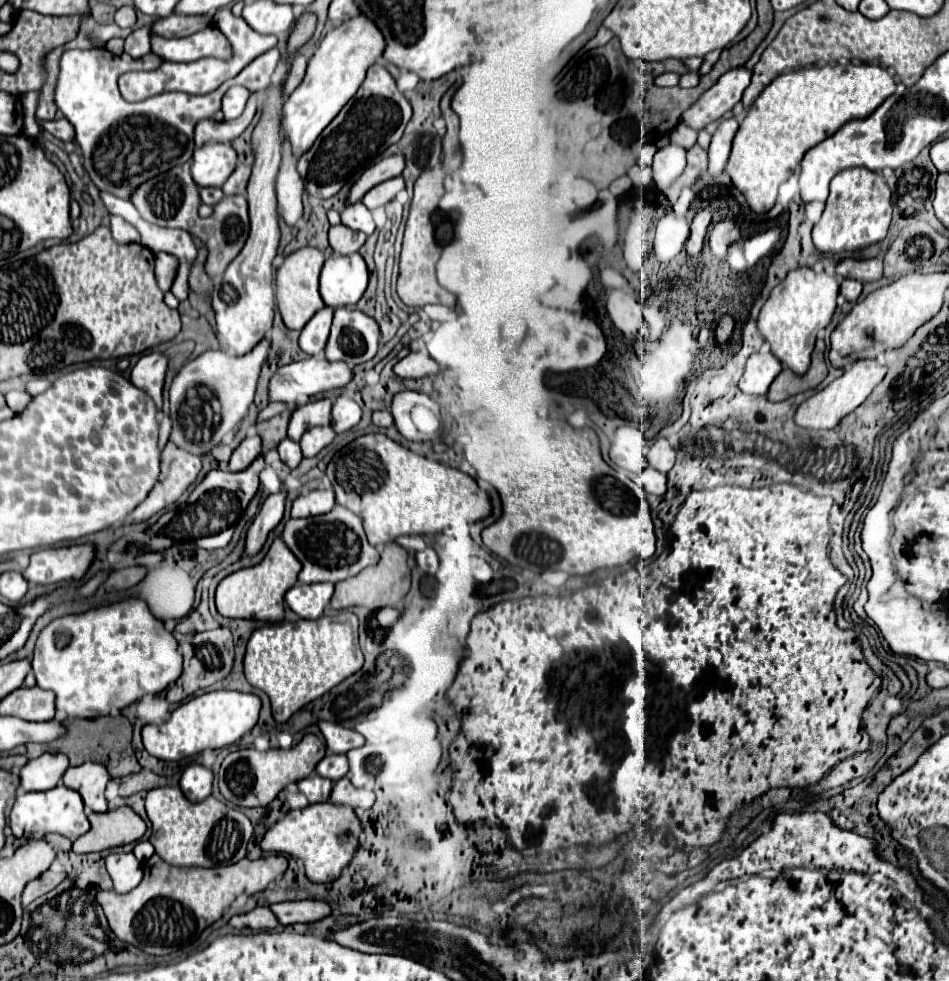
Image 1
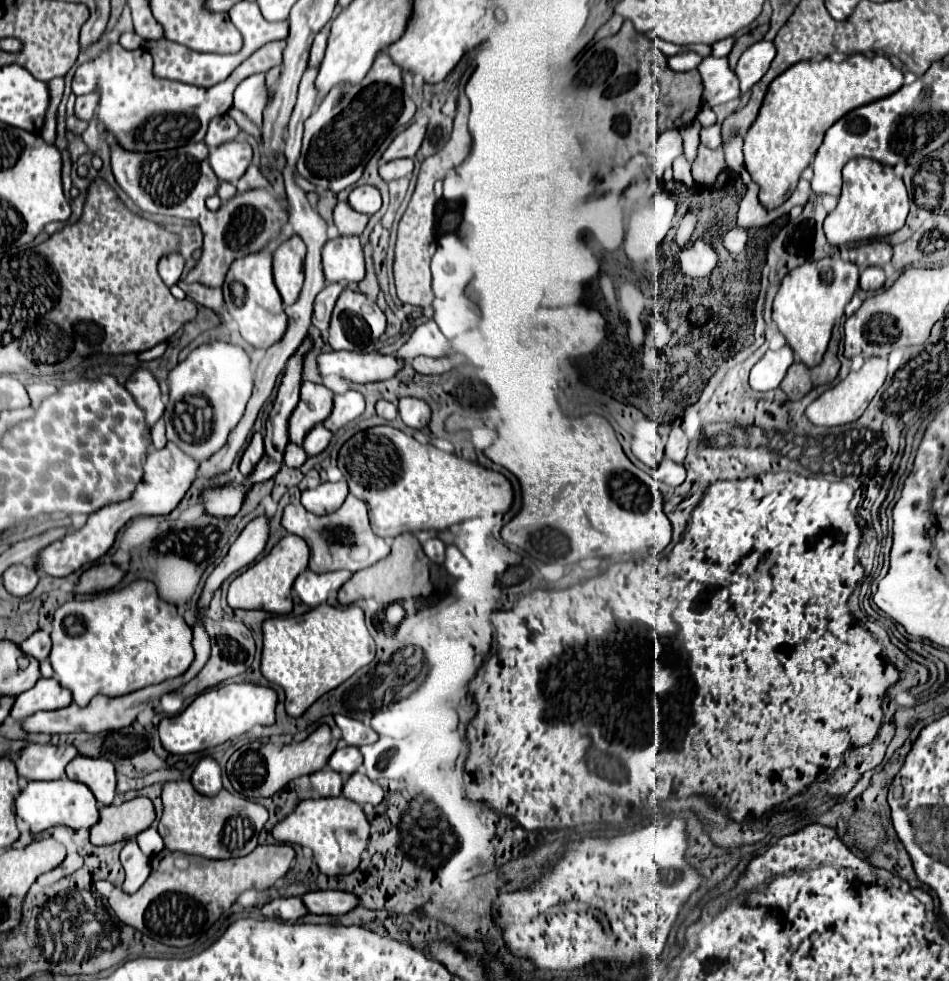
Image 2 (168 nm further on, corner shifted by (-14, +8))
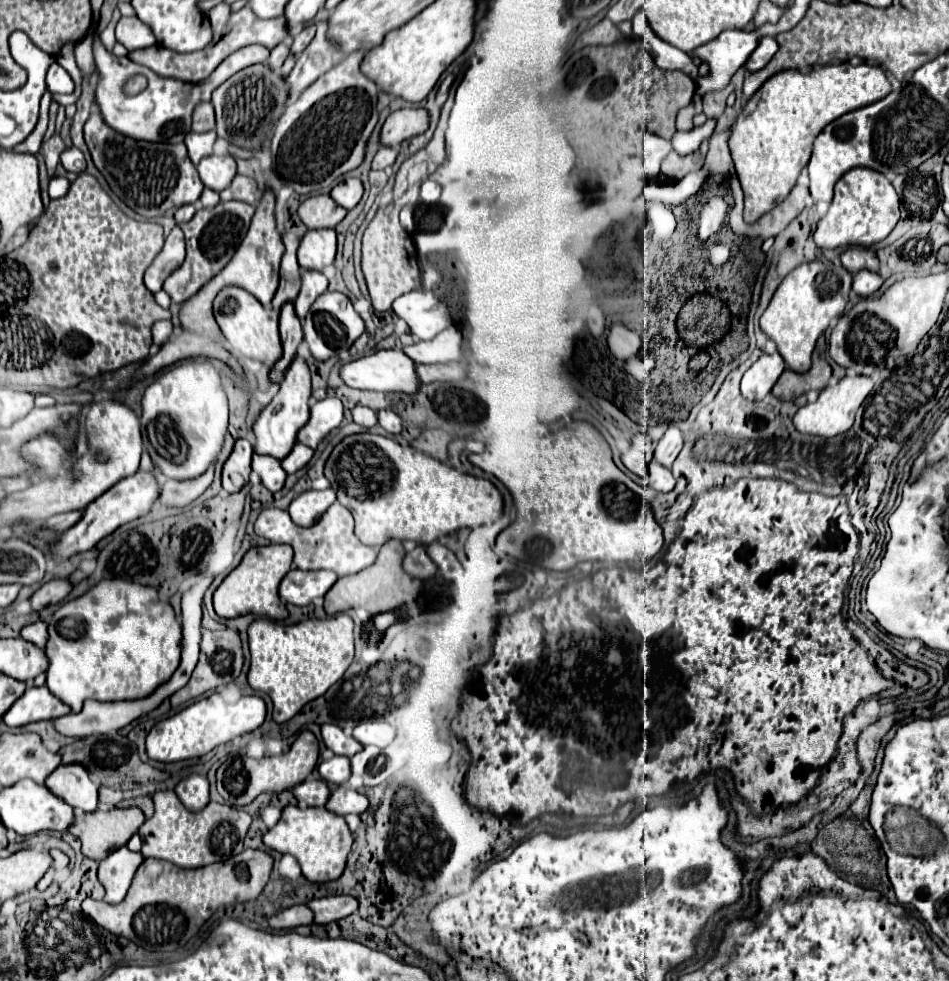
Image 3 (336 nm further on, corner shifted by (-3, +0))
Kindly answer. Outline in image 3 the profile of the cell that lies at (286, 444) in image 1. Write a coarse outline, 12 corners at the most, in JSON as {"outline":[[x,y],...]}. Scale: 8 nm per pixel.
{"outline":[[254,453],[252,469],[262,485],[276,493],[286,473],[278,459]]}

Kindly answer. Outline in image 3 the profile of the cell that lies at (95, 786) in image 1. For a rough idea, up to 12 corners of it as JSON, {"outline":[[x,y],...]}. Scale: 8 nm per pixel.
{"outline":[[60,765],[44,783],[78,811],[94,811],[98,787],[82,765]]}

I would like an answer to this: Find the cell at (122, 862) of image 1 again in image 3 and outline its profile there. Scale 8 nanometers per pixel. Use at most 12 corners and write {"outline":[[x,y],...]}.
{"outline":[[120,847],[98,863],[104,901],[120,903],[144,857]]}

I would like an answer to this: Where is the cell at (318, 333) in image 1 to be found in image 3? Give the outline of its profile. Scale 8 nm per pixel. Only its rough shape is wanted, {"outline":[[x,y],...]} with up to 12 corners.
{"outline":[[302,269],[300,293],[294,301],[304,319],[312,301],[328,289],[320,271]]}

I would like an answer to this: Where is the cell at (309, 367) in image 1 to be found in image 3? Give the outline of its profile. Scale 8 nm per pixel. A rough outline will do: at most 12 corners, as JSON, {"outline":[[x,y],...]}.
{"outline":[[400,349],[344,363],[348,387],[414,395],[416,363]]}

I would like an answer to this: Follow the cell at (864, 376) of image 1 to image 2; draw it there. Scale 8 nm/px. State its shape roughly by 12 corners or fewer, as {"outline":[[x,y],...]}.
{"outline":[[869,357],[805,411],[813,425],[857,421],[887,379],[887,359]]}

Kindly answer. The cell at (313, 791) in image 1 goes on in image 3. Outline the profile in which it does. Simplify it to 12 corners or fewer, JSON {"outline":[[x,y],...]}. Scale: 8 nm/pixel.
{"outline":[[306,779],[294,797],[306,807],[324,807],[330,789],[322,779]]}

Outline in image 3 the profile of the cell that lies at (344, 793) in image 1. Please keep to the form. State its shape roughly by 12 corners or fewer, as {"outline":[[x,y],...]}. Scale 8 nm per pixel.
{"outline":[[340,785],[326,809],[336,815],[364,813],[366,795]]}

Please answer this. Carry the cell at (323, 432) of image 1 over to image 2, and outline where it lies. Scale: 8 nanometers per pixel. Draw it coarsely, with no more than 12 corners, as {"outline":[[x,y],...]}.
{"outline":[[321,423],[309,431],[303,443],[309,457],[329,445],[333,433]]}

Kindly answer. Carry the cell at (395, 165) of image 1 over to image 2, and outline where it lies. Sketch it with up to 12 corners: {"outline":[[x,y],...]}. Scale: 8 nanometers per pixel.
{"outline":[[411,123],[383,153],[383,163],[411,159],[425,129]]}

